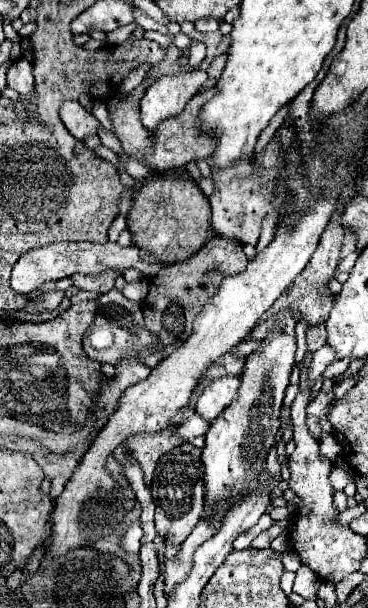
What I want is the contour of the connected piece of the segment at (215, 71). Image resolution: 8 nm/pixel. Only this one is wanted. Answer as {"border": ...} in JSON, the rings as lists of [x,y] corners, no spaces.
{"border":[[[220,54],[220,56],[216,56],[216,58],[210,62],[210,66],[208,66],[208,70],[206,70],[206,72],[208,72],[208,80],[206,80],[206,84],[202,86],[202,90],[216,86],[216,82],[218,82],[220,76],[222,76],[224,66],[226,66],[226,54]]]}

